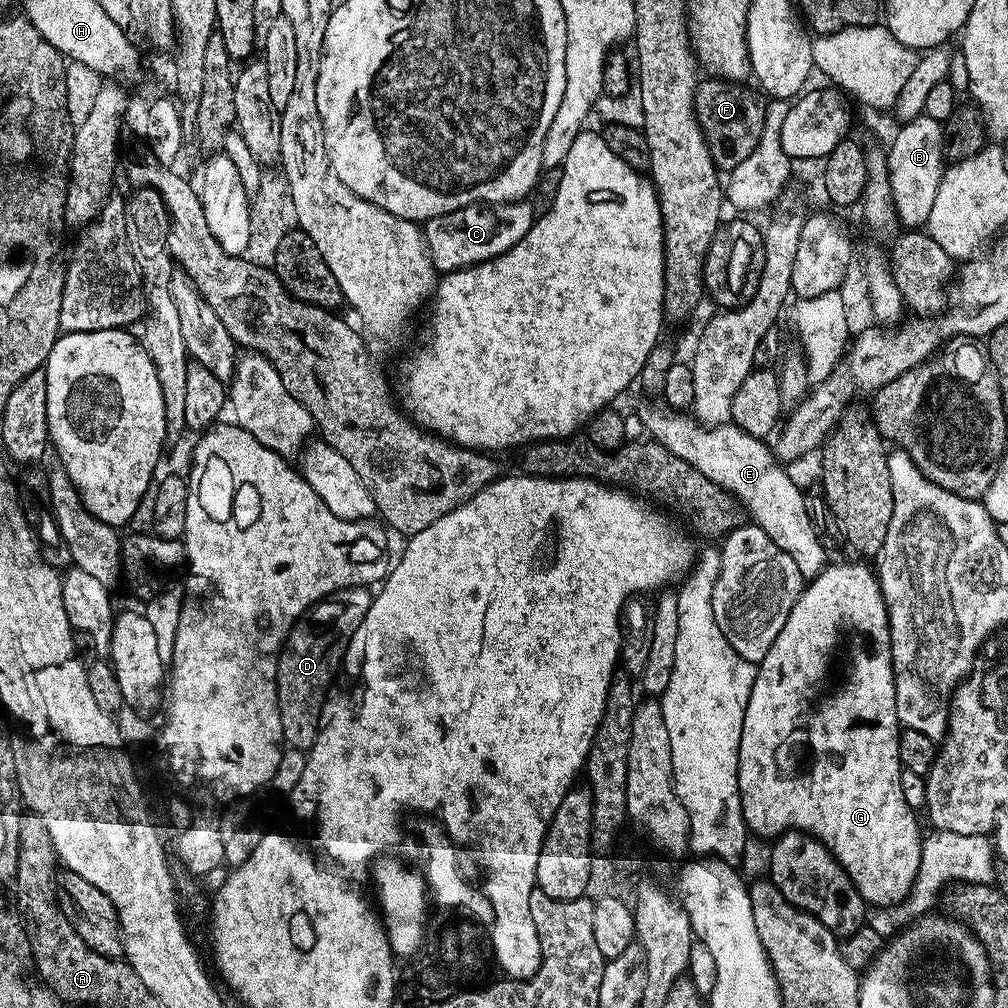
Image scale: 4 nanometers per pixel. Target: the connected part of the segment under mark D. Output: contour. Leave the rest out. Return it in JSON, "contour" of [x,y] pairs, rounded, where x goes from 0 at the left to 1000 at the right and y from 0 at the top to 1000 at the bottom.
{"contour":[[[364,582],[331,587],[317,598],[310,600],[294,616],[290,628],[283,635],[274,662],[274,698],[278,702],[282,738],[285,741],[305,744],[313,735],[326,693],[325,682],[338,666],[343,645],[355,621],[359,621],[363,605],[367,605],[369,592],[370,588]]]}

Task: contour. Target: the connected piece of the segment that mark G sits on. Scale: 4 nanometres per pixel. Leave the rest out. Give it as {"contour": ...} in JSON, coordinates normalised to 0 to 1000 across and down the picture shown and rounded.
{"contour":[[[822,559],[807,575],[799,578],[797,589],[792,593],[792,597],[788,597],[788,605],[784,605],[784,613],[780,613],[780,621],[776,621],[776,629],[768,633],[760,653],[754,656],[750,676],[744,685],[736,716],[736,736],[732,744],[732,780],[738,816],[741,817],[743,826],[747,829],[773,831],[787,823],[800,825],[824,845],[827,852],[833,856],[833,862],[840,867],[843,875],[851,883],[853,890],[862,898],[889,899],[900,893],[901,884],[909,874],[915,851],[915,824],[913,825],[913,817],[909,814],[910,807],[901,799],[899,792],[895,792],[895,763],[891,748],[894,725],[895,719],[889,710],[881,603],[877,599],[870,568],[866,564],[864,567],[857,560]]]}

